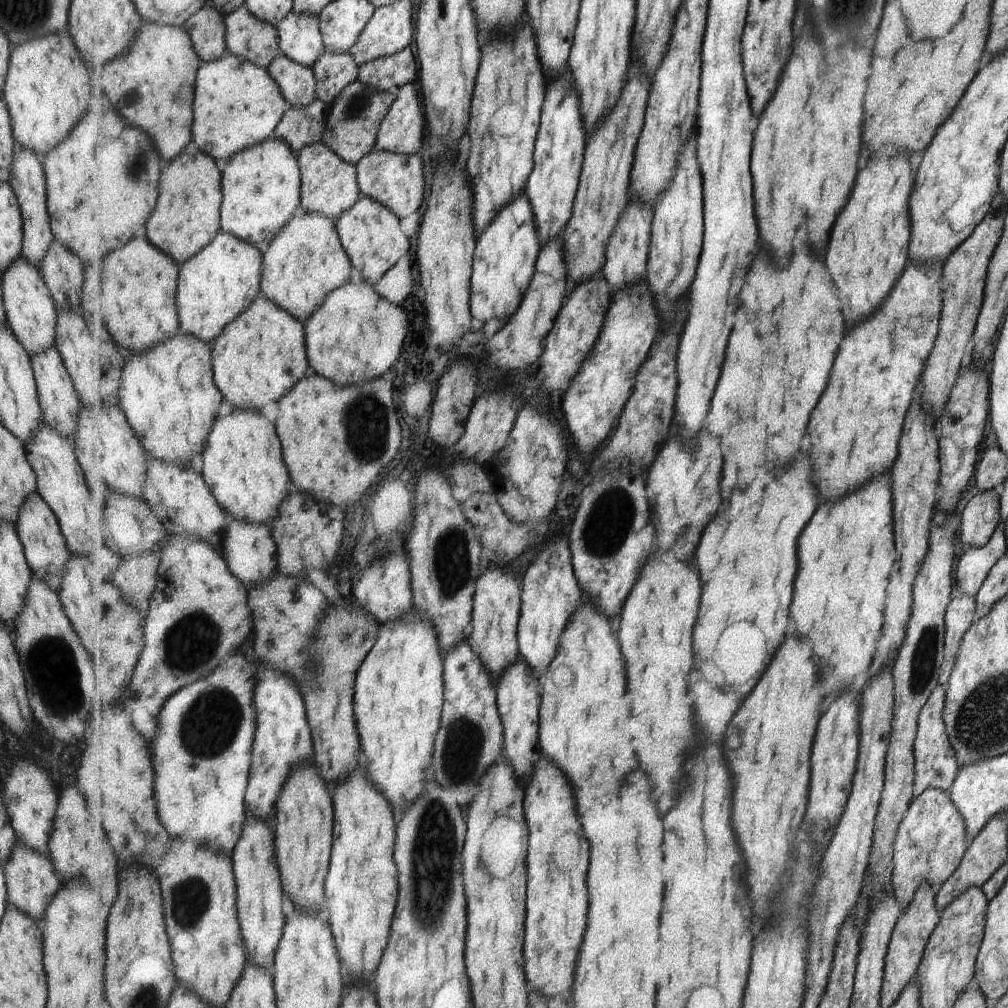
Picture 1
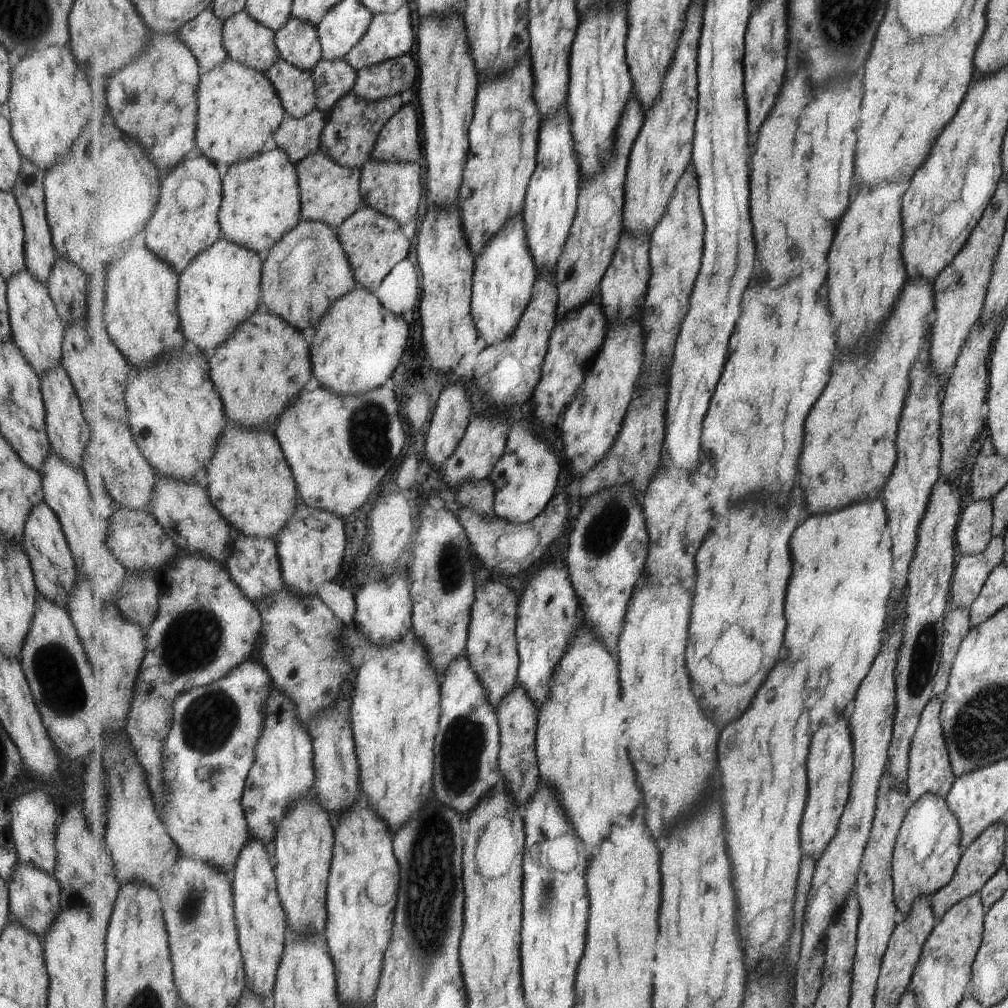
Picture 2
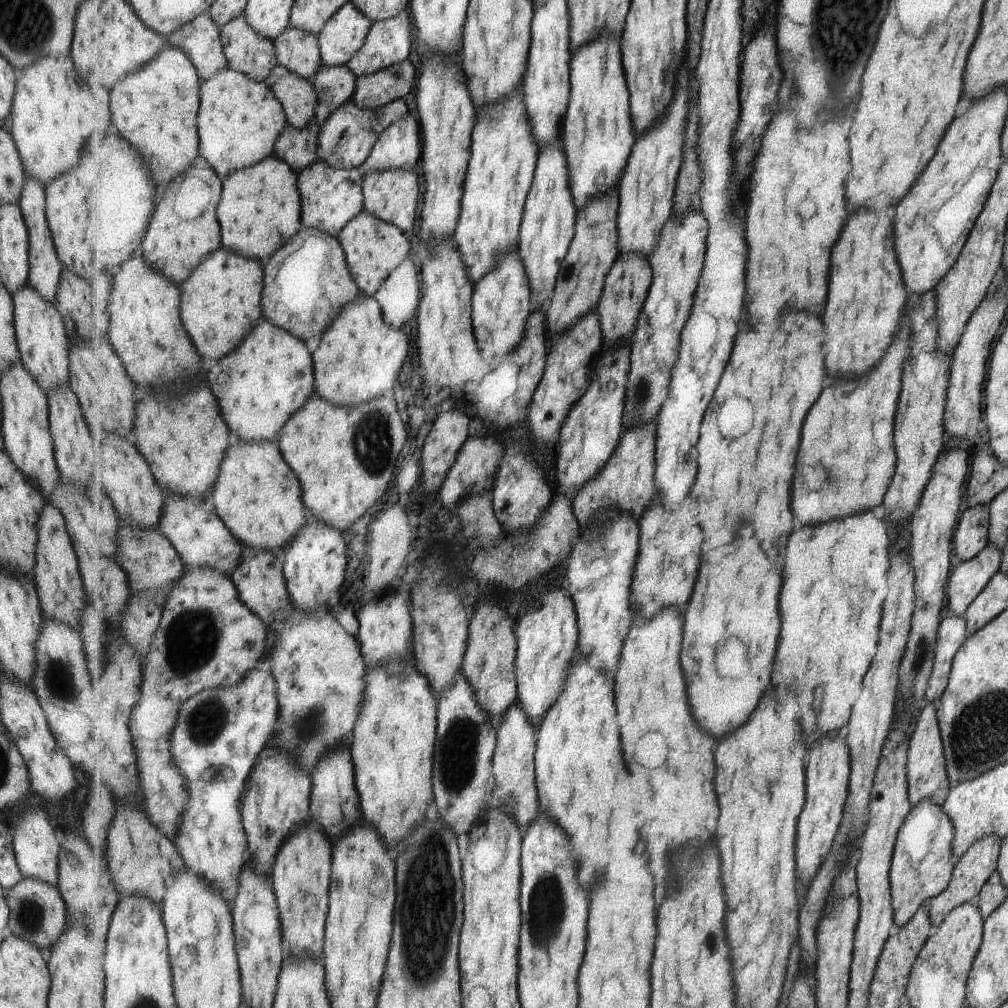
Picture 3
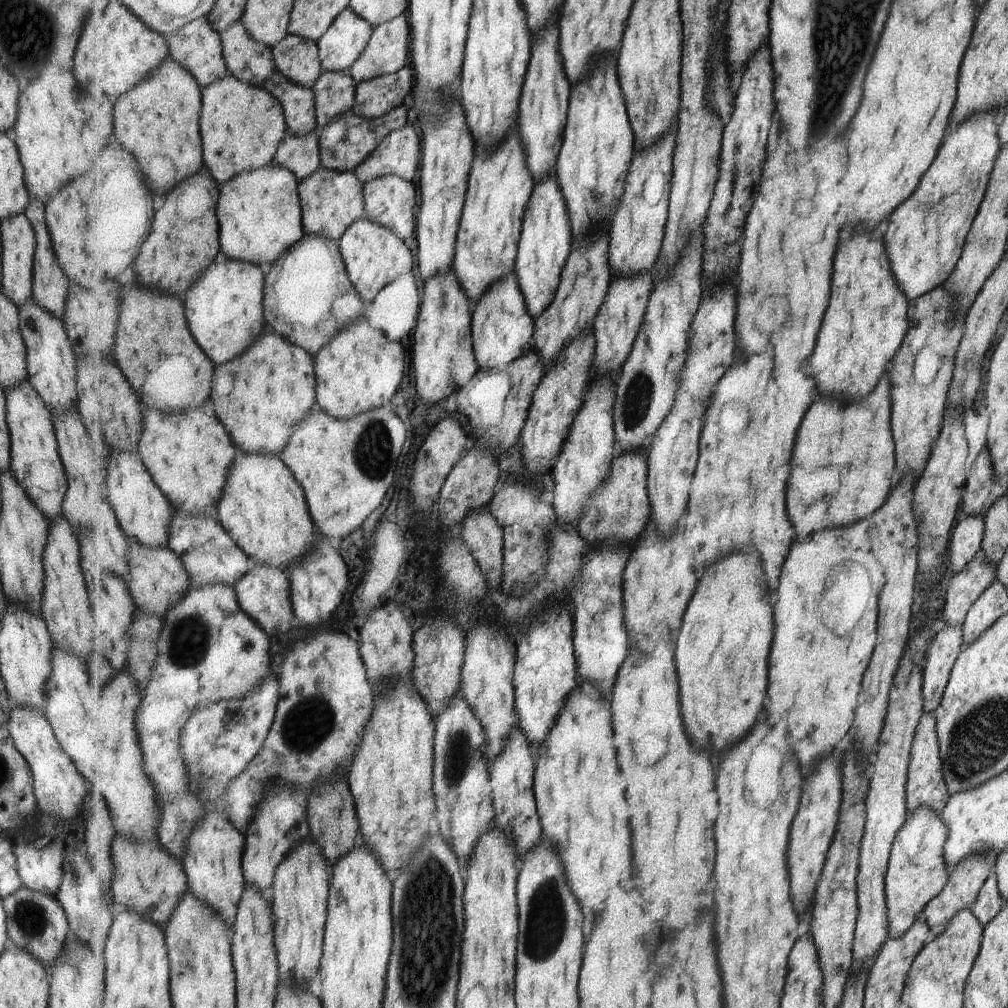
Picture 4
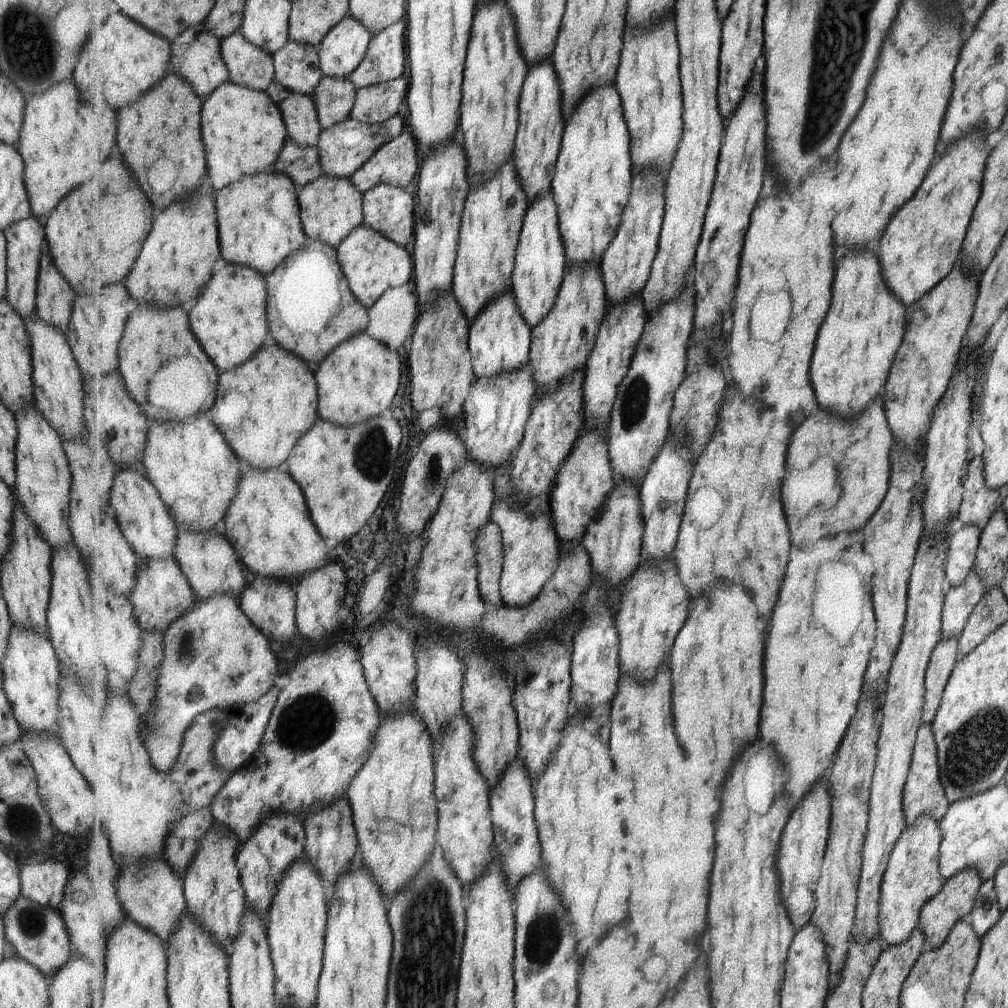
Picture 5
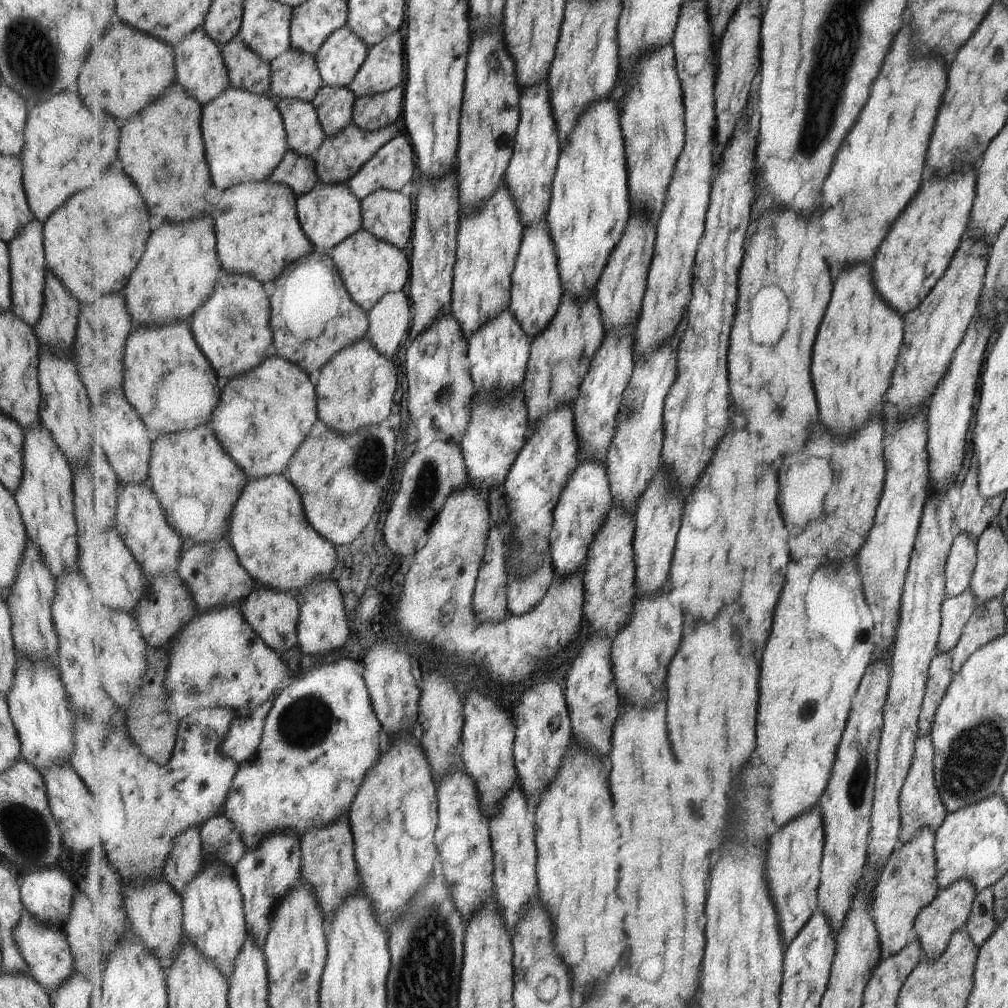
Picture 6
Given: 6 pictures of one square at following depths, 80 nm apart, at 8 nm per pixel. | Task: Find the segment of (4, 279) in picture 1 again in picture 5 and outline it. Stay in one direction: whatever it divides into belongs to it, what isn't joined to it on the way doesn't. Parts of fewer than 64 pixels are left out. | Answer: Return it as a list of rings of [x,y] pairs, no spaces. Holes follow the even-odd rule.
[[[31,312],[27,318],[21,318],[21,322],[29,336],[29,348],[31,348],[29,360],[31,360],[31,386],[35,408],[39,414],[43,414],[43,418],[51,424],[51,428],[57,432],[60,439],[75,440],[87,431],[83,422],[81,375],[69,342],[63,331],[45,324],[35,312]]]

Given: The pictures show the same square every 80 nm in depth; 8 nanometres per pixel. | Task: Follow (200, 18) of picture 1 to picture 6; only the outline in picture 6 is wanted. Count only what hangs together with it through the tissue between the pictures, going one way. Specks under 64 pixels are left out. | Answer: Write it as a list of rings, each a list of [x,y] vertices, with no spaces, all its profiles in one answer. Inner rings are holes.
[[[204,27],[195,30],[194,34],[175,46],[175,70],[178,72],[177,82],[185,84],[187,92],[195,94],[202,106],[213,102],[230,86],[230,72],[222,54],[222,47],[207,35]]]

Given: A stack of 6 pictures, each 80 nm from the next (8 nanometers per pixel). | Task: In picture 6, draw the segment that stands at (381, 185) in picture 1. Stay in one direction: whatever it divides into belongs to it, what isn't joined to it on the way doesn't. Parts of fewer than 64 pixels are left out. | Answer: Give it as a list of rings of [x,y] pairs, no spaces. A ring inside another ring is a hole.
[[[379,190],[362,200],[363,229],[405,250],[412,242],[413,202],[395,190]]]

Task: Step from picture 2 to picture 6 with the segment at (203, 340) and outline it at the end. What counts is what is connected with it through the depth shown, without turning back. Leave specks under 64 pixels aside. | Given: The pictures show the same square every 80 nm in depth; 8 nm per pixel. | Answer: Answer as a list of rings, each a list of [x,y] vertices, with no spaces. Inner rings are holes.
[[[229,274],[227,278],[221,278],[221,281],[205,308],[201,308],[191,318],[191,330],[195,338],[199,338],[199,346],[203,346],[207,358],[211,358],[211,366],[219,370],[219,376],[235,378],[257,368],[269,356],[267,352],[273,344],[269,322],[272,312],[271,288],[257,278],[239,274]]]

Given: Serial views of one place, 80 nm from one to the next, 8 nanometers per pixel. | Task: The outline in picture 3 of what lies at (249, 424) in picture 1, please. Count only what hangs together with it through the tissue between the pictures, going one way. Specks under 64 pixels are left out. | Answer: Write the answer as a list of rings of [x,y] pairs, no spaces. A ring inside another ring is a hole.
[[[233,439],[233,448],[227,452],[227,462],[223,462],[223,478],[217,476],[219,486],[215,486],[215,494],[211,494],[210,504],[218,512],[219,518],[223,520],[227,528],[242,541],[244,545],[259,546],[261,550],[277,550],[285,548],[289,540],[293,542],[299,530],[307,524],[305,518],[305,506],[303,506],[303,490],[301,484],[291,470],[291,466],[283,460],[281,450],[273,442],[255,442],[245,444],[240,439]]]

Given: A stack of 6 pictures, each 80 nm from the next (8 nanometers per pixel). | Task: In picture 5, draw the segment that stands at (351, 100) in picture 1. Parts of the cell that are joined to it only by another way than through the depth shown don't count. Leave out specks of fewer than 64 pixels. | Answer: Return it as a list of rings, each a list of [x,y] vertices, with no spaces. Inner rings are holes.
[[[393,116],[380,124],[363,124],[359,120],[347,118],[331,128],[325,128],[319,136],[319,155],[321,158],[322,174],[333,177],[351,178],[360,170],[376,153],[381,146],[387,145],[393,138],[403,134],[405,122],[403,117]]]

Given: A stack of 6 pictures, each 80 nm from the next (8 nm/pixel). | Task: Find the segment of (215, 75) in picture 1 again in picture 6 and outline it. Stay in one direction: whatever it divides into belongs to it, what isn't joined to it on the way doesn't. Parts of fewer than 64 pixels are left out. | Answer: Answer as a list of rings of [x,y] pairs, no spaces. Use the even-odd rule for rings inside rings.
[[[229,86],[221,96],[211,102],[203,110],[203,140],[207,142],[207,162],[211,166],[213,184],[219,190],[227,190],[245,182],[262,182],[269,179],[271,174],[286,157],[288,147],[288,135],[286,124],[279,111],[276,100],[265,94],[254,94],[249,90],[240,90]]]

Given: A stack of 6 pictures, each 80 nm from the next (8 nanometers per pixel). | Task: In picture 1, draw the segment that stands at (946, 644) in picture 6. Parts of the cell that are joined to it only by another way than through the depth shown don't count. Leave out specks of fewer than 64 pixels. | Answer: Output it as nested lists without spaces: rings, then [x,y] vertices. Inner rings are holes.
[[[997,525],[982,547],[967,547],[955,568],[957,594],[974,598],[989,569],[1007,554],[1003,526]]]

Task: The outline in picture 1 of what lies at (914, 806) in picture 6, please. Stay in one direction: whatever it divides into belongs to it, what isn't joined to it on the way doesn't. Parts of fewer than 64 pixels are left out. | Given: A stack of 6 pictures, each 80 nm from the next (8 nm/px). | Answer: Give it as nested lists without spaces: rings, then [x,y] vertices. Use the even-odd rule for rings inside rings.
[[[935,686],[924,708],[918,714],[917,736],[914,738],[914,780],[913,796],[919,796],[927,789],[939,789],[947,793],[958,773],[959,766],[954,759],[954,752],[949,744],[942,710],[945,708],[944,688]]]

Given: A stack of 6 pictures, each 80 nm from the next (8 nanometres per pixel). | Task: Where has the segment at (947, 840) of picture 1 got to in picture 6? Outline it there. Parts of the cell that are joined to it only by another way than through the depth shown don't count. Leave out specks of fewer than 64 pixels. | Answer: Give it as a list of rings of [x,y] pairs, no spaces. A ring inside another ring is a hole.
[[[923,826],[922,829],[918,831],[918,833],[915,835],[914,838],[911,838],[910,842],[903,842],[903,844],[896,849],[894,852],[890,854],[889,860],[886,862],[886,865],[883,866],[883,872],[880,872],[879,878],[877,879],[876,887],[874,888],[874,900],[872,908],[875,910],[873,913],[874,922],[876,924],[877,931],[880,935],[880,940],[882,943],[882,951],[884,956],[889,956],[891,954],[898,954],[899,950],[904,949],[909,942],[911,941],[911,938],[913,935],[913,928],[914,928],[914,920],[917,917],[917,915],[934,899],[938,896],[938,878],[937,878],[937,860],[935,859],[935,852],[934,852],[934,845],[933,845],[933,834],[927,830],[929,826]]]

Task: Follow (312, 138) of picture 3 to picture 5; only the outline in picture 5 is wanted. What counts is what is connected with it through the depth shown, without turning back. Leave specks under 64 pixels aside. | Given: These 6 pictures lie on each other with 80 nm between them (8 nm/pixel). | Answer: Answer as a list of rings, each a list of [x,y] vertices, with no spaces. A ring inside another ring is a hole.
[[[290,140],[286,142],[286,148],[273,168],[280,174],[287,174],[299,190],[322,176],[318,148],[315,146],[303,148]]]

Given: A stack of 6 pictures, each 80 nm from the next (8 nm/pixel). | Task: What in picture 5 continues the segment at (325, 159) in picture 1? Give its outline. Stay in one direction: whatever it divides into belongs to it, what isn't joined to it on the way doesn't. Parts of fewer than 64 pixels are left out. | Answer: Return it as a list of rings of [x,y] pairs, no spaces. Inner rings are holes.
[[[322,174],[315,182],[303,186],[298,194],[303,229],[309,239],[327,242],[337,248],[355,228],[364,224],[364,195],[351,178]]]

